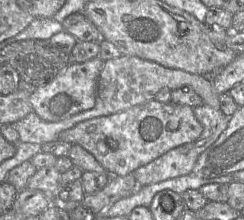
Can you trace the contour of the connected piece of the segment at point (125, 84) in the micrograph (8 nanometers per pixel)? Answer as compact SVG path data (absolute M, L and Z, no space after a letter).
M128 55L104 61L97 81L97 98L103 102L109 113L113 114L154 100L162 88L174 90L183 86L191 87L202 98L204 104L220 109L219 94L214 90L211 79L206 76L164 67L153 61Z

